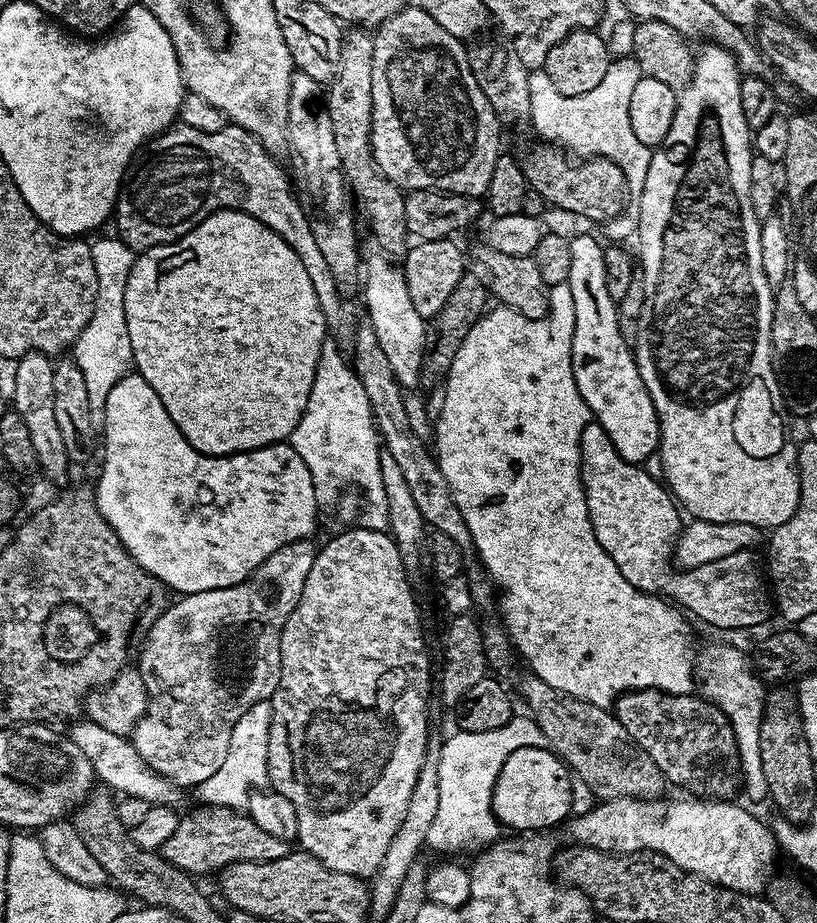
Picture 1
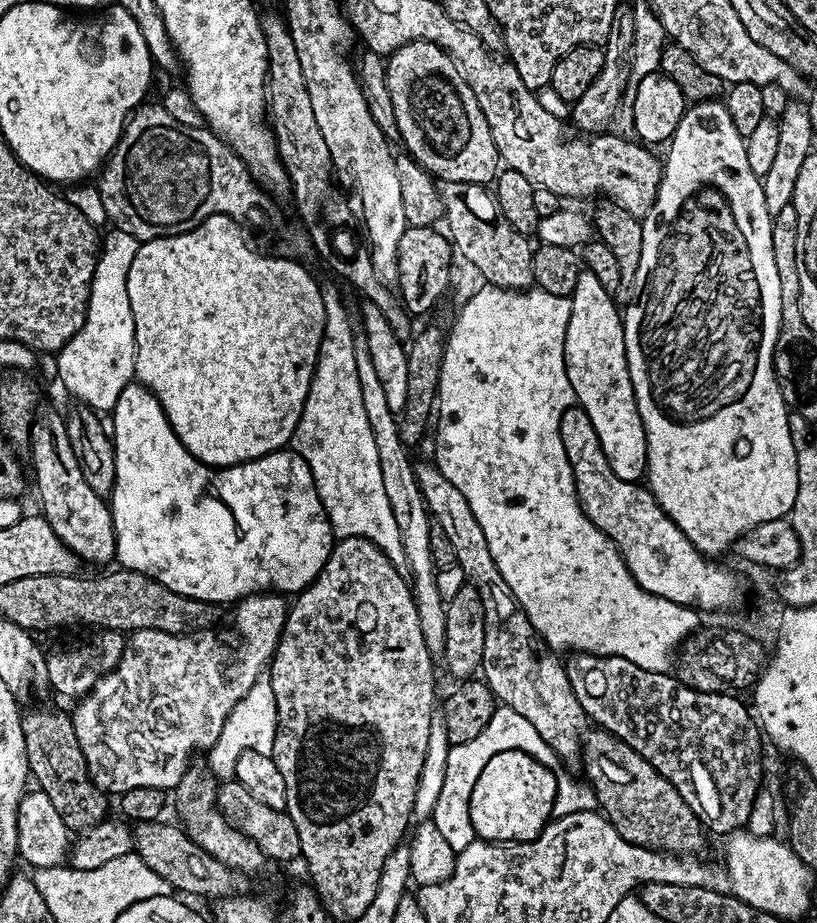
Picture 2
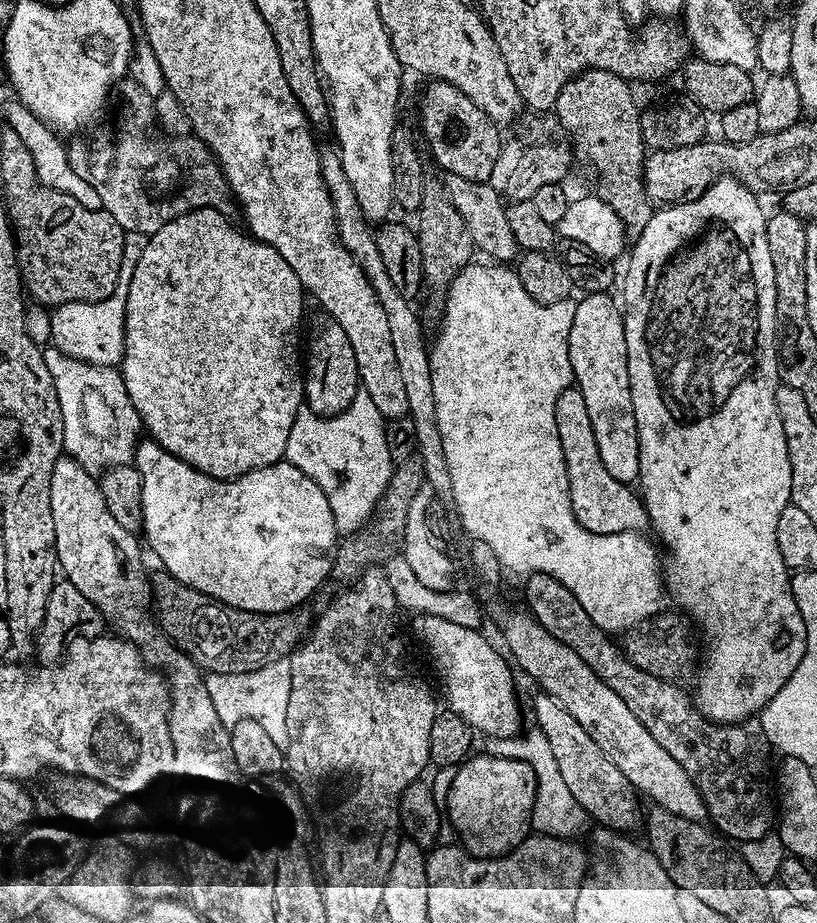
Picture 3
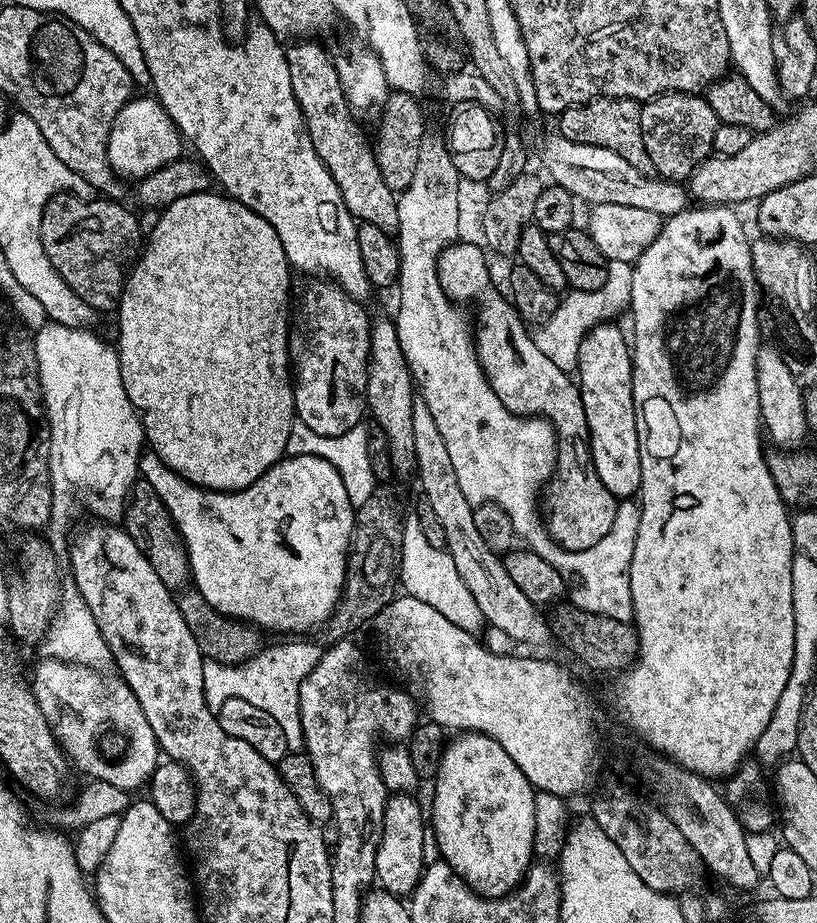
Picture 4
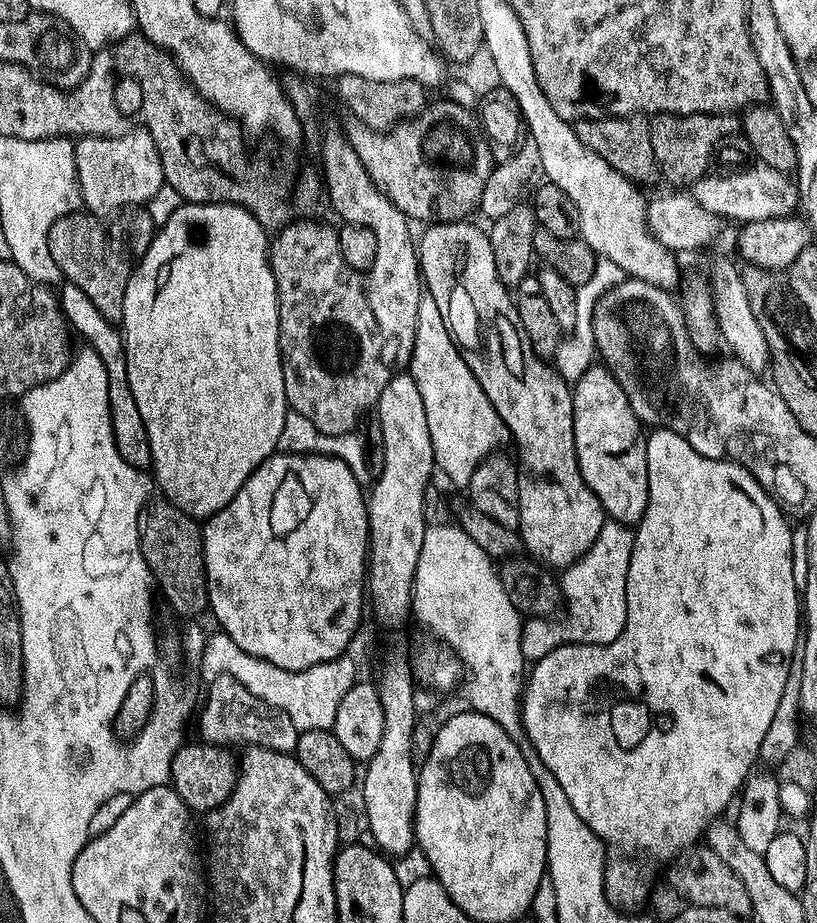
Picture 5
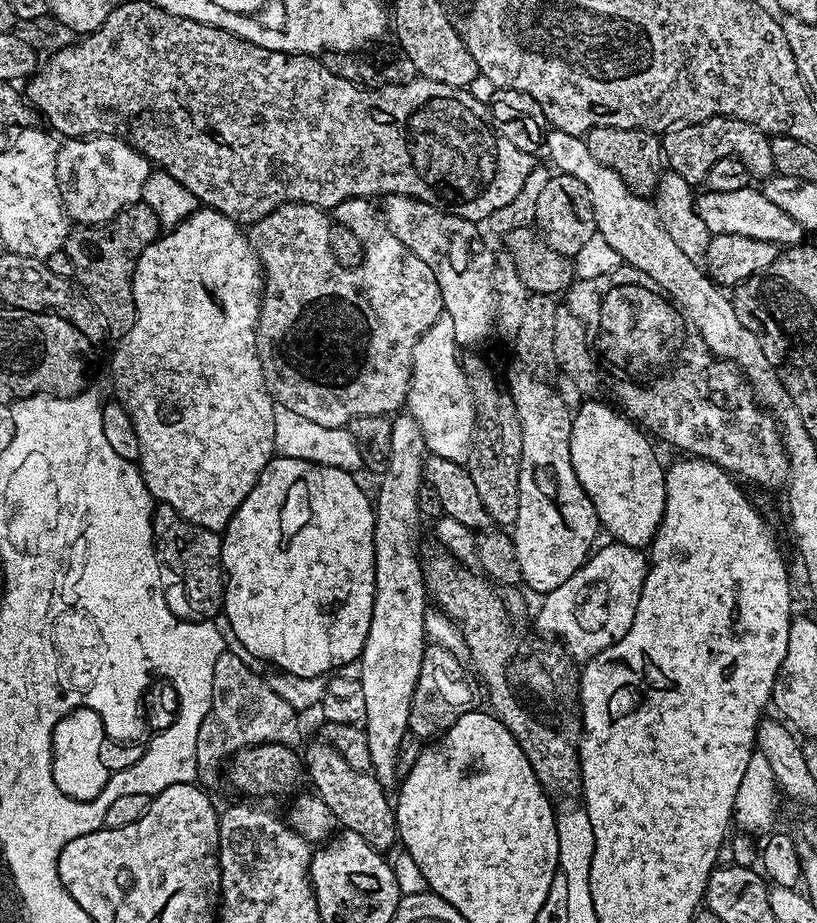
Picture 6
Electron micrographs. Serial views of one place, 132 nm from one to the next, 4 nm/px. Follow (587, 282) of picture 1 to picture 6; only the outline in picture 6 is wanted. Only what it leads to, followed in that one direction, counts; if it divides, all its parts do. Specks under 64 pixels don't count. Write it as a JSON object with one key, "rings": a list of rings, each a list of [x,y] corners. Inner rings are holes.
{"rings":[[[585,399],[572,417],[570,458],[574,474],[594,506],[601,529],[609,532],[613,541],[641,550],[656,537],[666,500],[665,469],[662,464],[660,468],[651,442],[623,411],[615,412],[600,400]]]}

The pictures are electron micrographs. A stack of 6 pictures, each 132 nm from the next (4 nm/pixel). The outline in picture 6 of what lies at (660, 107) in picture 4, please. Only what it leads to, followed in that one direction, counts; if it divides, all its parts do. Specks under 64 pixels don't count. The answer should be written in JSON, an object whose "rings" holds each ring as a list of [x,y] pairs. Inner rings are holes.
{"rings":[[[715,116],[702,123],[679,125],[669,129],[661,139],[661,151],[669,169],[678,173],[690,185],[705,183],[714,163],[722,158],[738,158],[755,179],[769,179],[774,173],[771,139],[752,123],[732,119],[729,116]]]}

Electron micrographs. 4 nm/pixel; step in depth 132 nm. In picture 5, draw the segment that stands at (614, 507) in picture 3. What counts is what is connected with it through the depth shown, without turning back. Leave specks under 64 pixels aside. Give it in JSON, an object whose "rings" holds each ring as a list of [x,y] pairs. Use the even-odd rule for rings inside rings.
{"rings":[[[429,223],[424,228],[425,232],[418,236],[418,255],[420,257],[420,275],[422,277],[423,287],[426,289],[427,295],[434,298],[434,302],[438,302],[438,314],[442,314],[446,330],[451,332],[452,341],[456,343],[460,349],[462,358],[466,362],[466,366],[470,366],[470,370],[474,374],[474,378],[478,378],[478,382],[482,386],[482,390],[486,394],[486,398],[490,398],[490,402],[494,406],[494,410],[502,418],[507,435],[516,439],[516,452],[514,451],[514,459],[516,461],[516,473],[518,474],[518,506],[520,507],[520,526],[519,533],[524,543],[524,552],[531,559],[539,562],[541,565],[547,566],[552,570],[563,570],[571,568],[578,561],[585,559],[596,546],[596,539],[605,531],[604,520],[606,521],[606,513],[604,507],[598,502],[598,498],[590,490],[590,486],[582,478],[580,467],[578,466],[578,458],[576,457],[576,447],[574,446],[574,410],[572,409],[572,388],[570,384],[562,379],[555,367],[547,359],[541,358],[540,355],[532,348],[532,344],[528,341],[526,330],[522,330],[522,322],[518,318],[518,310],[516,309],[516,301],[513,293],[510,291],[509,285],[503,284],[498,278],[498,270],[494,270],[494,255],[488,241],[488,233],[484,228],[475,228],[472,224],[454,224],[447,223]]]}

